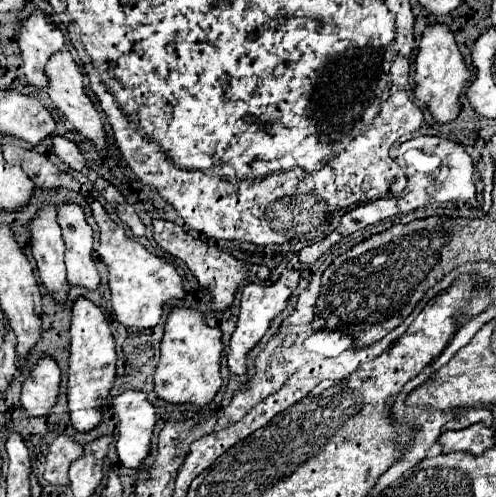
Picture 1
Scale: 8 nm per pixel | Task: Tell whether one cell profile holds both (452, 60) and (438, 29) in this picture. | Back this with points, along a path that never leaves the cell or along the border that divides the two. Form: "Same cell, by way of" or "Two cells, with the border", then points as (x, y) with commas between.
Same cell, by way of (453, 51)

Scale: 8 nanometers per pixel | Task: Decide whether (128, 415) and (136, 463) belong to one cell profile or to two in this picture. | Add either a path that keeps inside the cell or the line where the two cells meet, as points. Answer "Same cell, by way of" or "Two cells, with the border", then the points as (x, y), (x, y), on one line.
Same cell, by way of (128, 439)

